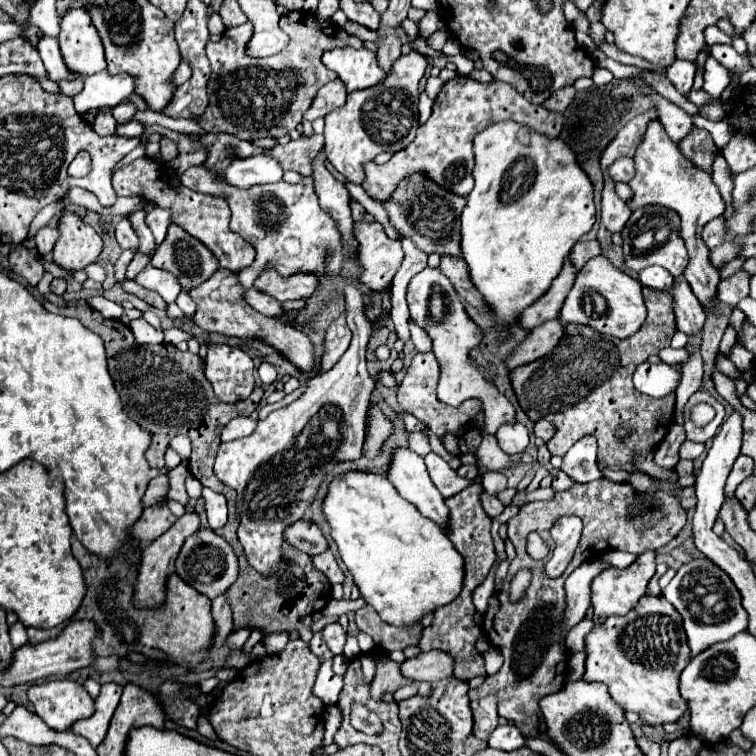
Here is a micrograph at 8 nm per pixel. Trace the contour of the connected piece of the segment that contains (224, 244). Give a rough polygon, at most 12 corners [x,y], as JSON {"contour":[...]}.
{"contour":[[141,157],[117,169],[119,197],[137,195],[197,237],[221,267],[253,263],[253,245],[229,229],[225,199],[171,183]]}

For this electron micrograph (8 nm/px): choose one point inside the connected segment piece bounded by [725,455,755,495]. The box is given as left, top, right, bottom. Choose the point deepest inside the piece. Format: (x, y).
(743, 467)

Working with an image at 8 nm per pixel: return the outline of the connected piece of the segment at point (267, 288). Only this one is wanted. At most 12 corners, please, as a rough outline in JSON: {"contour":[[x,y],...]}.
{"contour":[[263,269],[253,287],[279,301],[303,299],[317,287],[309,273],[283,277]]}

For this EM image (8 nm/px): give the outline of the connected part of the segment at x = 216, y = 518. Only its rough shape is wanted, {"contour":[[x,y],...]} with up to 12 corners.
{"contour":[[203,487],[207,521],[211,529],[227,523],[225,497]]}

